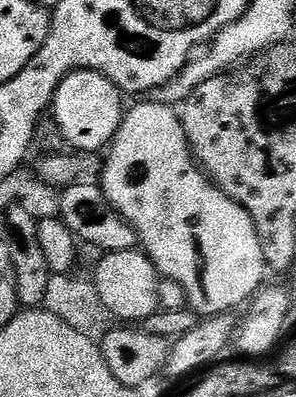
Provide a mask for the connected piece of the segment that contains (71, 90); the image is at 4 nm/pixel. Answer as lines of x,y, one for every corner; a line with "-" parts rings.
73,70
59,84
53,97
51,113
63,132
66,143
77,150
101,150
112,143
125,117
126,103
121,103
123,92
107,76
94,70

